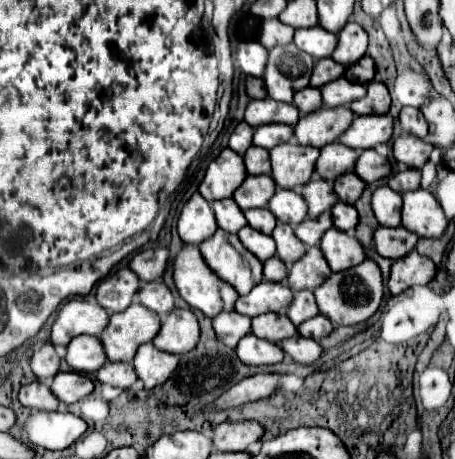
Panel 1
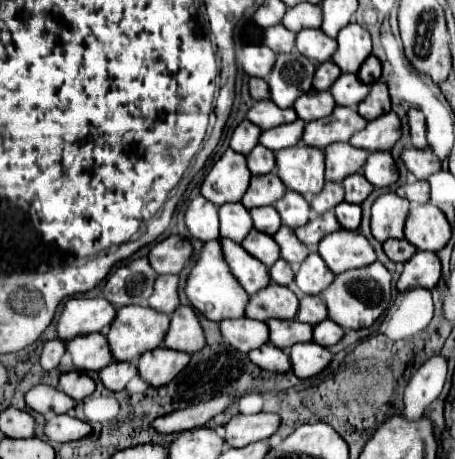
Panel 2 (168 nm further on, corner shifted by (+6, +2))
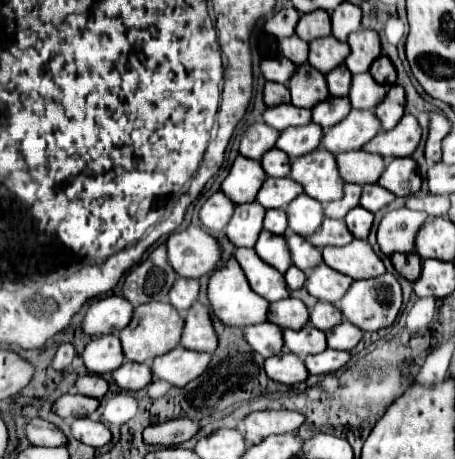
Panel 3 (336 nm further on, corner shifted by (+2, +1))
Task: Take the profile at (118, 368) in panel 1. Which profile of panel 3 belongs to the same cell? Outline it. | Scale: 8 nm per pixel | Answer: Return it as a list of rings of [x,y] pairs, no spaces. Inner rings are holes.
[[[125,361],[117,371],[113,371],[113,379],[121,389],[143,389],[153,381],[151,375],[151,367],[145,363],[133,363],[133,361]]]

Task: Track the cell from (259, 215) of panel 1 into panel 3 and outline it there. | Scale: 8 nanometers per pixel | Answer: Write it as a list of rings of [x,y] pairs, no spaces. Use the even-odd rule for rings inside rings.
[[[283,209],[281,211],[267,211],[263,227],[267,231],[275,233],[275,235],[283,235],[285,229],[287,229],[287,215],[285,215],[285,211]]]

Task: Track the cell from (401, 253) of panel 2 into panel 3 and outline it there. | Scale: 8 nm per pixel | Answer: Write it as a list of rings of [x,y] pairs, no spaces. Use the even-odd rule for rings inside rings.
[[[395,253],[391,255],[391,263],[397,269],[397,273],[401,273],[411,283],[417,281],[421,275],[421,259],[417,257],[417,253],[409,253],[409,255]]]

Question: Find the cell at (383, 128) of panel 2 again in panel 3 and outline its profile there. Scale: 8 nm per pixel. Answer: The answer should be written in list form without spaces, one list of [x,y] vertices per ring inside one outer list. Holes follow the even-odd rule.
[[[405,113],[399,125],[391,131],[381,131],[375,139],[365,145],[365,151],[383,157],[411,157],[421,143],[423,131],[411,113]]]

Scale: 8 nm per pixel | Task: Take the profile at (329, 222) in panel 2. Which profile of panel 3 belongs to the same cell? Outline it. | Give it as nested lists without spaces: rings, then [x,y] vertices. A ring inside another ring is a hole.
[[[325,219],[323,225],[315,231],[313,237],[307,237],[309,243],[313,243],[315,247],[323,249],[327,245],[347,245],[353,241],[351,231],[347,229],[345,221],[339,219]]]

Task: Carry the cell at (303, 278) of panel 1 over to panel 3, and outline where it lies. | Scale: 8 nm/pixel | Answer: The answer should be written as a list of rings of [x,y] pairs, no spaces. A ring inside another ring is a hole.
[[[321,263],[319,267],[311,269],[311,273],[307,275],[305,289],[319,301],[337,303],[341,299],[341,295],[345,295],[349,291],[351,283],[353,283],[351,277],[337,273],[331,267],[327,267],[325,263]]]

